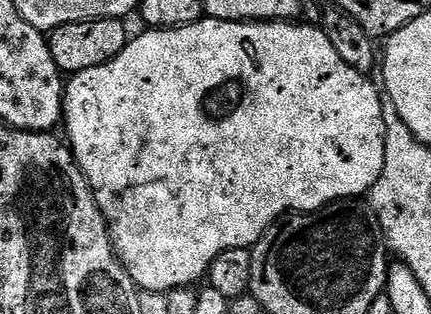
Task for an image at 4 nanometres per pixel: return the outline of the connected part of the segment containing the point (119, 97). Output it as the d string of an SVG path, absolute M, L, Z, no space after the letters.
M204 16L202 21L177 27L176 29L147 29L140 37L132 36L128 40L127 46L116 55L111 61L107 61L101 67L89 67L89 71L81 71L74 74L66 82L63 94L63 121L67 125L67 137L69 148L75 155L75 162L83 172L83 177L87 181L87 186L95 194L97 207L103 213L111 231L111 239L115 246L115 251L119 255L119 262L127 268L127 274L131 276L136 286L140 290L168 294L173 289L185 289L194 286L194 281L202 282L207 276L209 267L221 251L230 249L251 249L263 237L263 232L270 225L275 224L284 215L292 213L314 213L316 209L324 209L326 205L338 203L348 199L359 199L370 194L373 183L381 175L381 167L385 167L385 119L383 118L384 98L381 96L381 89L375 85L370 76L362 74L361 71L353 70L345 60L338 55L336 48L330 43L324 31L318 24L299 25L295 21L218 21L212 17Z

